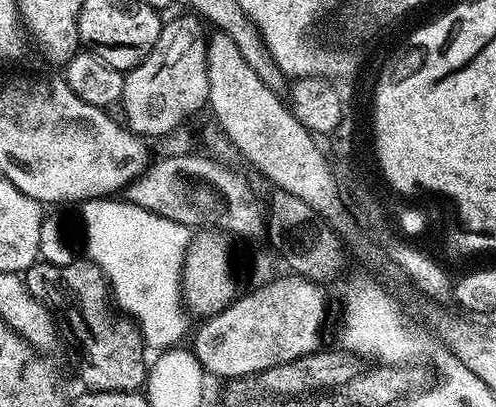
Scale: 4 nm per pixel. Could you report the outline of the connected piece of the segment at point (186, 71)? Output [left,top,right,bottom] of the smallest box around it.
[123,16,207,138]

